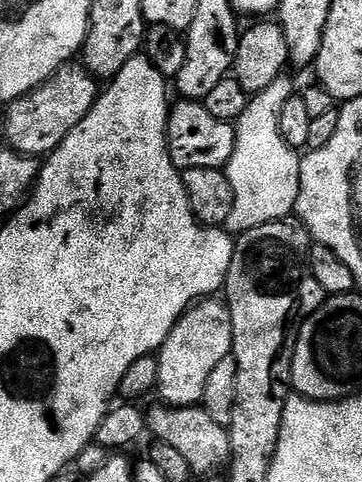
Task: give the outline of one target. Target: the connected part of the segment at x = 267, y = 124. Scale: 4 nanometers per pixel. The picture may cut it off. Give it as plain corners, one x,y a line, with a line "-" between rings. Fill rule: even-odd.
279,76
266,89
256,92
236,120
235,149
225,168
233,199
223,227
230,234
238,235
259,225
286,220
297,206
301,155
296,148
289,147
279,133
279,115
284,102
295,93
295,87
287,77

